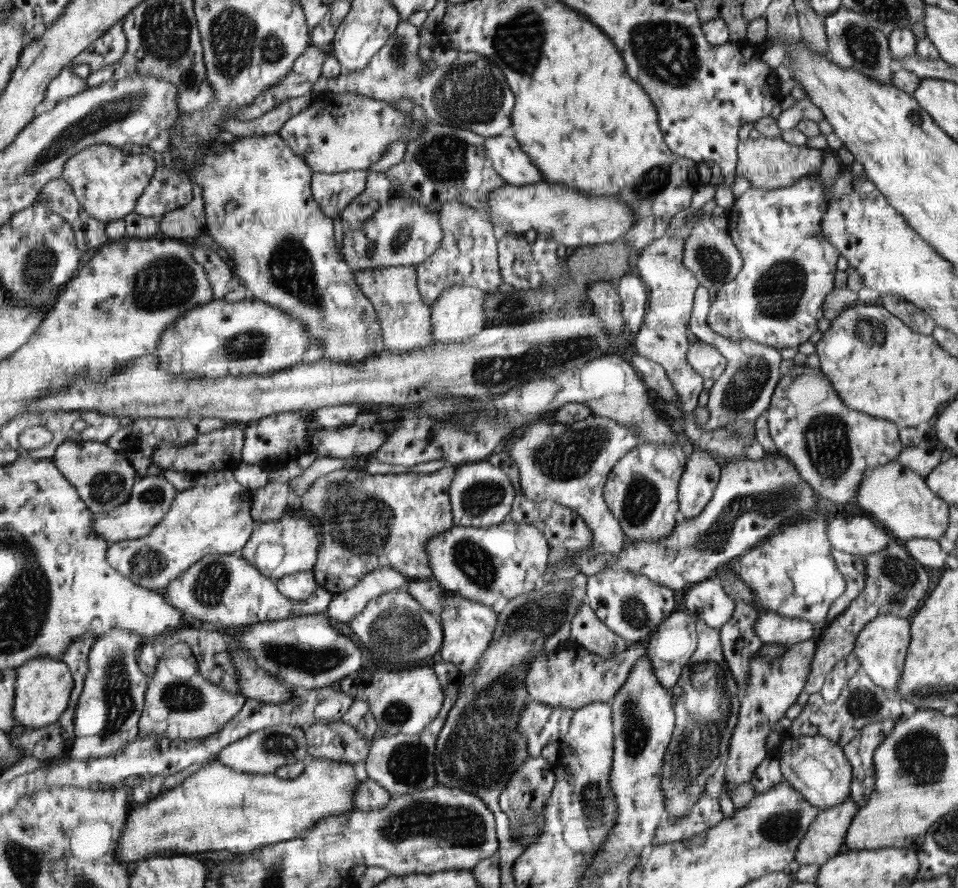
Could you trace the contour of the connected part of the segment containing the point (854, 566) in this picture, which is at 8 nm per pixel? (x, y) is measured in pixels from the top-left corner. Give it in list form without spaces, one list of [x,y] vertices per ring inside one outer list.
[[[839,552],[835,554],[835,563],[839,568],[846,582],[845,591],[830,605],[826,620],[835,620],[846,607],[854,601],[856,596],[860,595],[866,583],[866,566],[865,560],[860,555]]]

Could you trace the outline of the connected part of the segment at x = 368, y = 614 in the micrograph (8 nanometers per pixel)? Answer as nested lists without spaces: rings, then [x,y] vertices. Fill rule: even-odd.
[[[405,588],[386,592],[370,601],[362,612],[350,621],[350,628],[367,649],[366,654],[370,654],[366,669],[371,675],[376,670],[398,672],[404,668],[416,668],[416,662],[441,651],[445,636],[440,619],[426,612],[426,608],[413,595],[408,594]]]

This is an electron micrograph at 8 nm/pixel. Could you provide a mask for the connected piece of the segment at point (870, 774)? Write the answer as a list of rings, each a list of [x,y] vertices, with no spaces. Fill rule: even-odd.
[[[886,719],[874,722],[860,728],[855,738],[842,747],[844,755],[852,765],[852,782],[850,797],[858,808],[864,806],[872,792],[876,782],[876,769],[874,768],[874,752],[882,744],[882,740],[894,730],[894,724],[898,719]]]

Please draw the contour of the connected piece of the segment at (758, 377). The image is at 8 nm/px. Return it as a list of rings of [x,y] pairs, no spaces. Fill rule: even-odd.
[[[703,286],[696,288],[694,304],[689,320],[689,334],[692,340],[710,343],[717,347],[723,355],[730,356],[730,366],[726,366],[726,374],[714,382],[714,388],[709,390],[708,404],[705,409],[710,412],[706,424],[700,424],[698,417],[694,422],[704,431],[714,431],[727,426],[732,420],[756,420],[764,411],[768,411],[772,394],[776,392],[780,381],[780,350],[772,348],[750,339],[732,341],[715,333],[708,326],[708,312],[712,306],[713,297]]]

